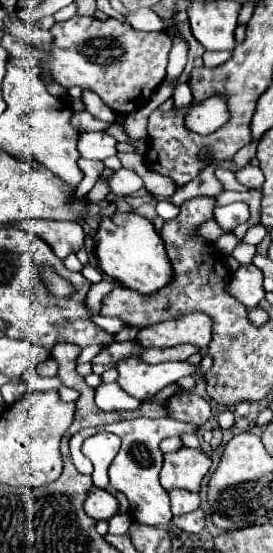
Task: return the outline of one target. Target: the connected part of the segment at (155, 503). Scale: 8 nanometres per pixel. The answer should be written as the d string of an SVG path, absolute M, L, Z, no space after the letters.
M132 419L132 421L118 421L110 425L102 425L106 431L116 433L122 439L122 447L116 455L116 459L110 465L110 487L114 491L122 491L132 507L134 519L138 523L159 526L168 524L173 515L170 509L168 493L158 483L158 473L162 469L162 451L160 441L174 435L184 433L198 433L198 425L182 423L176 419Z

